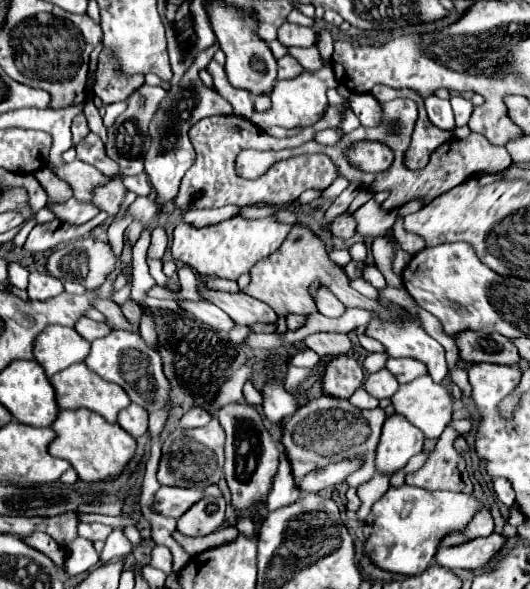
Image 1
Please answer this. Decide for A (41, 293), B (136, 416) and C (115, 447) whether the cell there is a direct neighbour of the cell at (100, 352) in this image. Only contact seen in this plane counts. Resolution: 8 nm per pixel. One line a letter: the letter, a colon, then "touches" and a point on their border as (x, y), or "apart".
A: apart
B: touches (141, 406)
C: apart

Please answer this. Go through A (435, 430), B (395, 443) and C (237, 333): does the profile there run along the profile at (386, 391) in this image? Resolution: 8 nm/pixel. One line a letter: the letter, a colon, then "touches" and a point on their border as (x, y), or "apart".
A: touches (395, 391)
B: apart
C: apart

